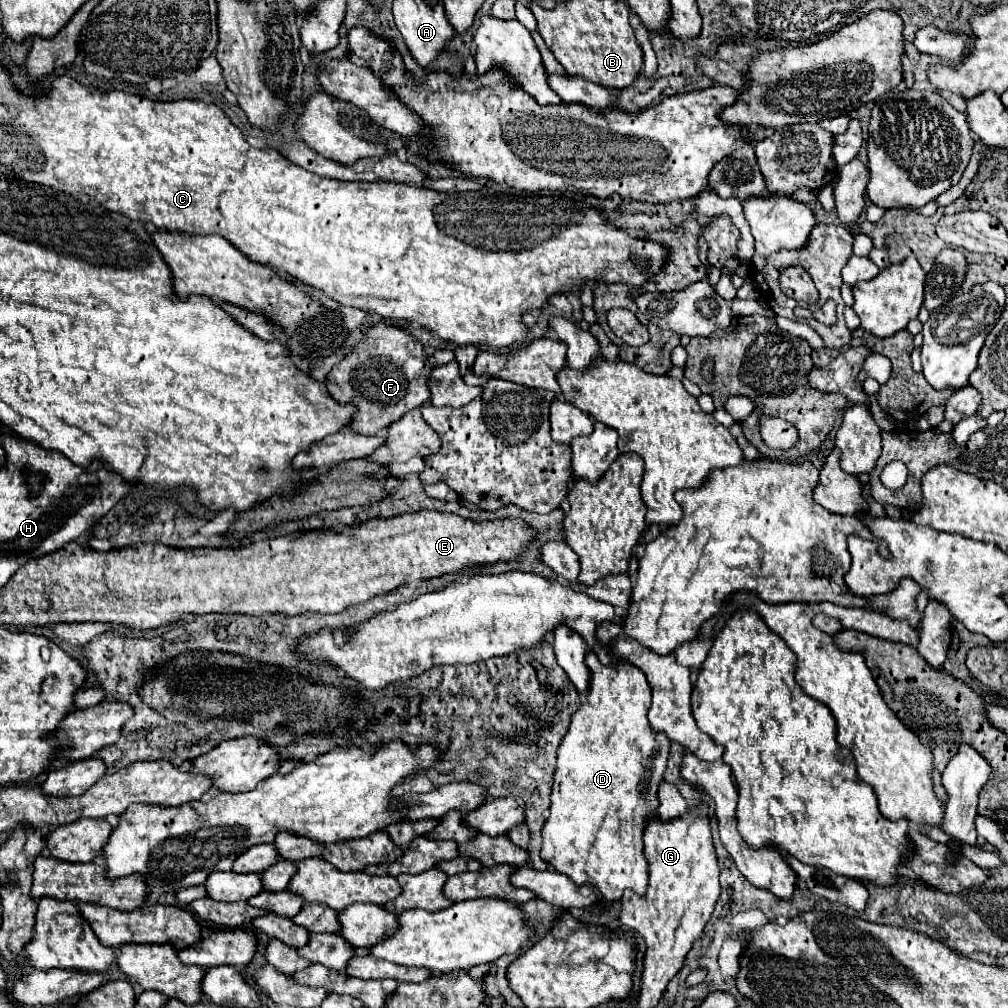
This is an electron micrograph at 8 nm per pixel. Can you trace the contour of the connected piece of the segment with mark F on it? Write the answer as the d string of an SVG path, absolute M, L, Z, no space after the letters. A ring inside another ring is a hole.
M377 324L355 346L353 354L345 356L327 374L329 394L341 404L347 404L351 400L357 406L351 422L351 428L355 432L367 436L381 434L381 430L387 430L405 412L419 408L421 404L431 400L427 380L433 366L429 364L423 348L419 348L417 342L419 340L415 340L401 328Z

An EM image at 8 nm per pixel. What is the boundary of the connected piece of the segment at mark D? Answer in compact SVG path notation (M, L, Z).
M587 652L587 666L591 670L591 686L589 686L589 692L585 694L583 698L583 704L581 708L571 716L571 726L569 726L569 732L563 736L561 740L561 746L557 750L557 768L555 768L555 782L553 782L553 790L551 790L551 814L549 818L545 820L545 826L543 826L543 846L541 846L541 858L553 866L557 872L569 876L575 884L591 884L599 890L599 894L603 896L603 902L605 906L613 904L615 900L619 900L623 896L623 890L625 888L631 888L633 892L639 892L643 894L647 890L647 876L649 876L649 870L647 870L647 858L643 854L643 826L645 826L645 818L649 816L655 816L657 814L657 808L659 808L659 802L657 802L657 786L659 782L663 780L663 772L665 772L665 766L667 766L667 756L669 756L669 738L665 734L659 734L659 732L653 732L649 722L647 722L647 710L651 706L651 690L649 690L649 684L643 676L643 672L635 666L629 666L625 662L617 662L615 664L615 676L613 676L613 670L609 670L609 666L603 666L599 662L599 658L595 656L595 652Z

